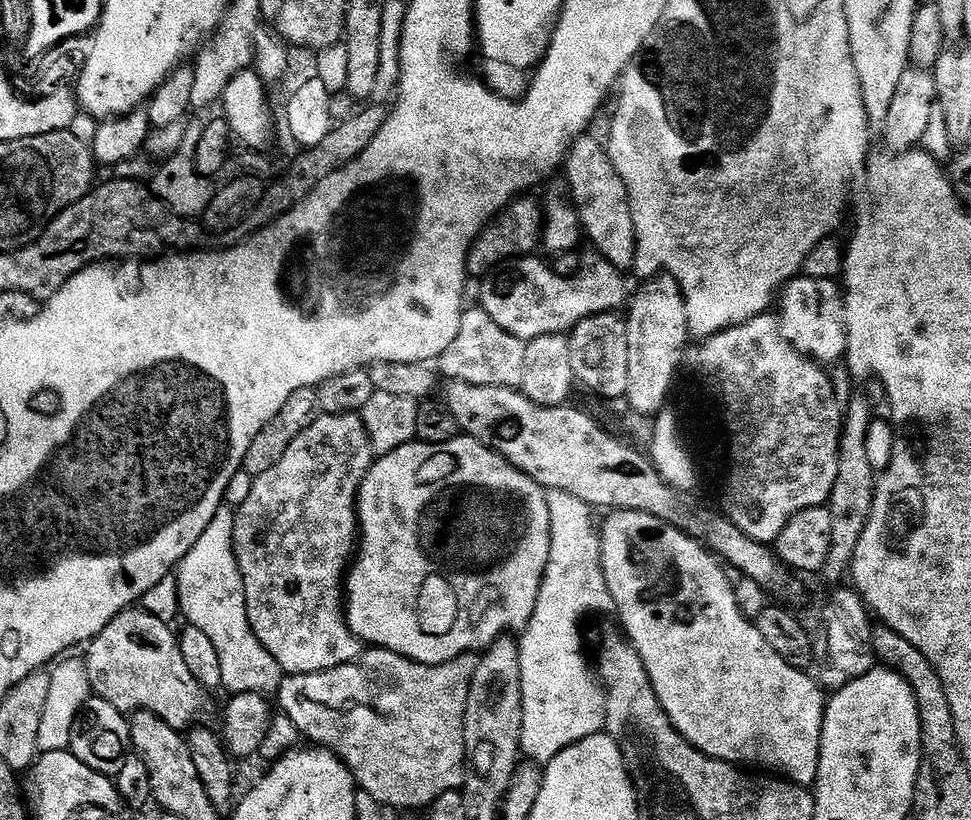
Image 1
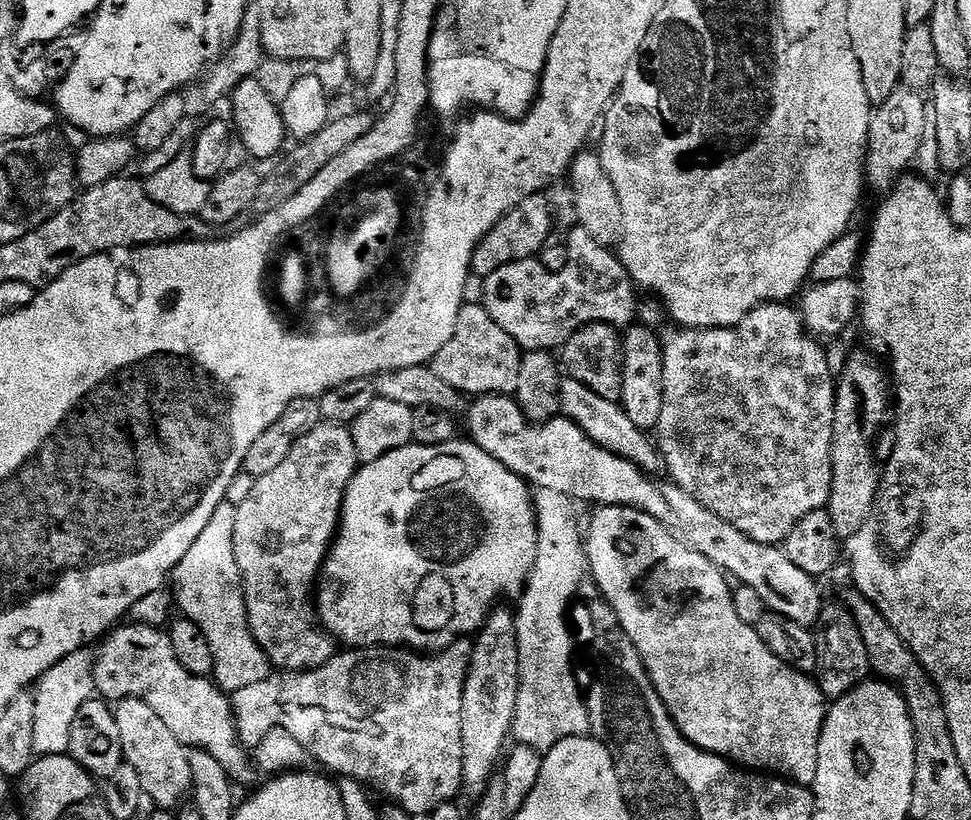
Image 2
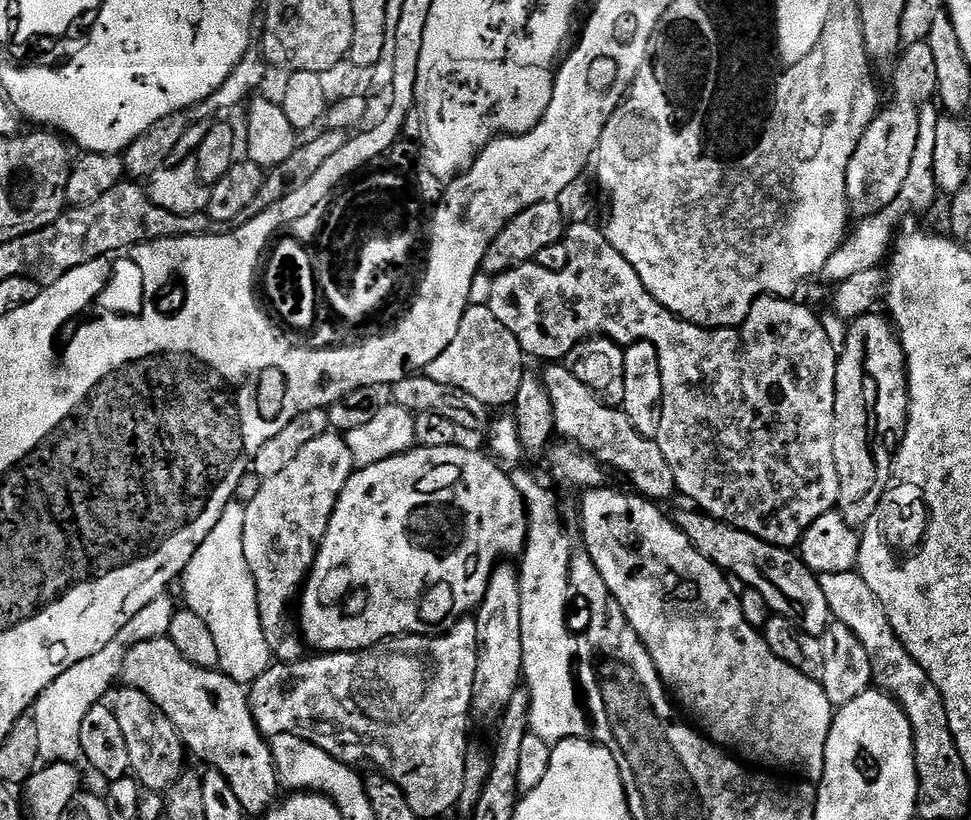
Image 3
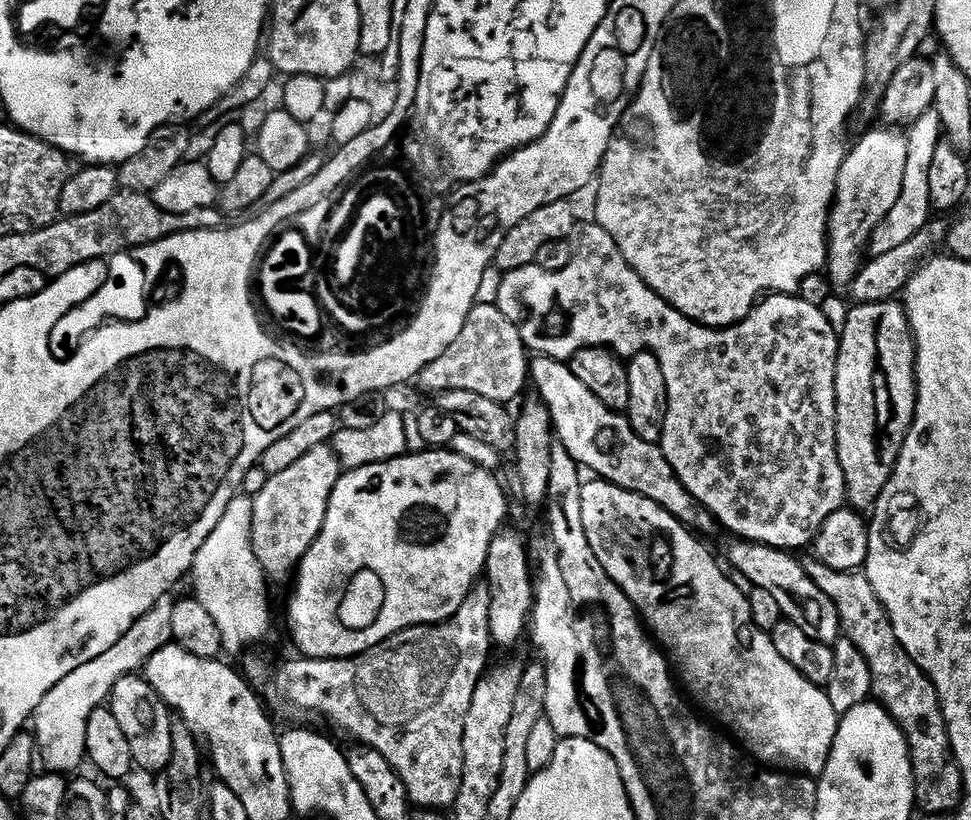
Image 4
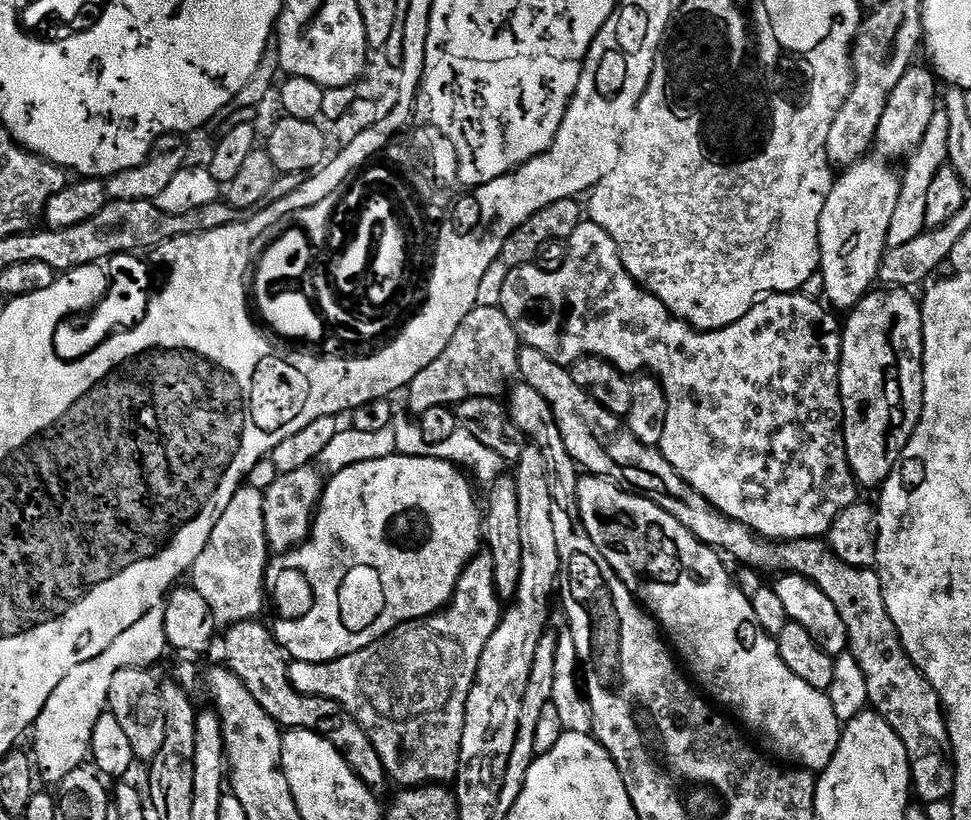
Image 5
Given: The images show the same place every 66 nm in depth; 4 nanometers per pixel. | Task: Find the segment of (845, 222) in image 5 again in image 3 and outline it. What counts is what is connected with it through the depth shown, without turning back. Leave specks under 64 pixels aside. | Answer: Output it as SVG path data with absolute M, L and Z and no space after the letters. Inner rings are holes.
M899 102L881 107L876 115L867 121L868 129L863 129L858 150L854 150L854 158L850 158L850 166L846 170L846 194L850 212L853 217L872 216L875 212L883 212L898 198L902 190L902 182L906 182L906 174L910 174L910 161L914 158L914 146L918 146L918 130L920 129L920 113L915 107Z

